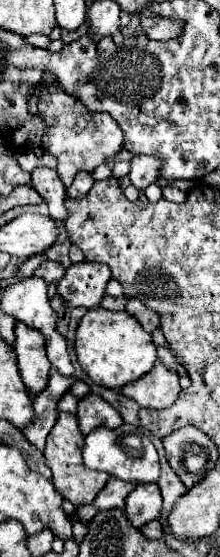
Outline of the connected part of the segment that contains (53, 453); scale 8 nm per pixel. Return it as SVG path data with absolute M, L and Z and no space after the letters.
M59 413L55 427L47 435L47 445L45 445L45 465L53 471L53 485L59 489L59 493L71 501L75 507L79 505L89 505L97 493L105 487L109 475L101 471L91 471L89 467L83 465L81 459L81 445L83 445L83 435L77 427L77 417L71 413Z

